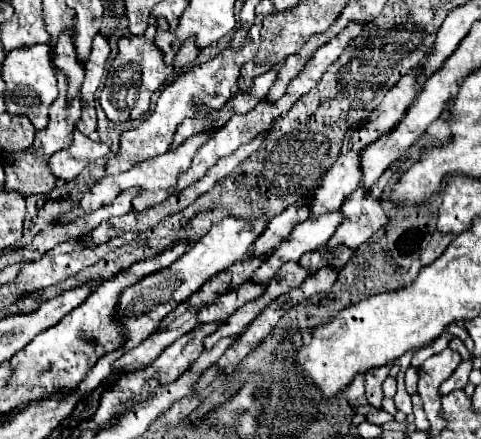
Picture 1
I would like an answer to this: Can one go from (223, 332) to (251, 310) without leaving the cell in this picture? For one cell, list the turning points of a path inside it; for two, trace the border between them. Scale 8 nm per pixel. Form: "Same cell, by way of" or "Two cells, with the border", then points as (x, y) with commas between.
Same cell, by way of (235, 323)

